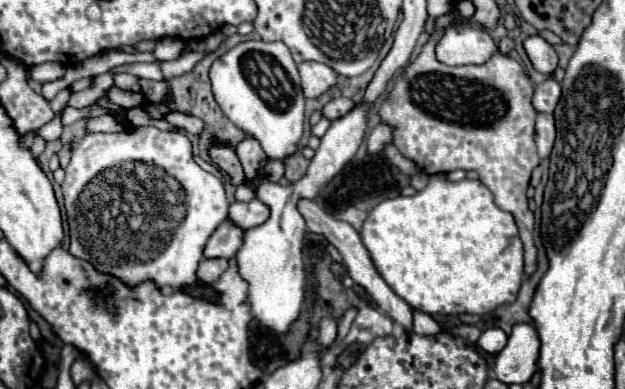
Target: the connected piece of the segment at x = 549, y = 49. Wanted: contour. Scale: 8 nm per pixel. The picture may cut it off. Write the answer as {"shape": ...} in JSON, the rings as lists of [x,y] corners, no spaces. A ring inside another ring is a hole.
{"shape":[[[539,34],[529,36],[523,42],[523,46],[525,46],[525,52],[527,52],[533,68],[539,70],[539,72],[543,72],[543,74],[547,74],[547,76],[551,76],[553,70],[557,68],[555,48],[545,38],[541,38]]]}

